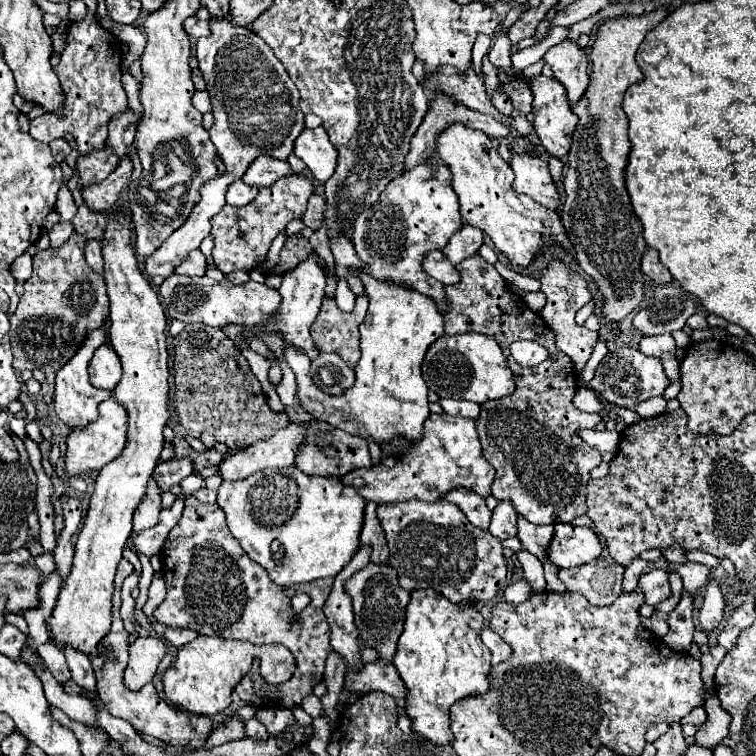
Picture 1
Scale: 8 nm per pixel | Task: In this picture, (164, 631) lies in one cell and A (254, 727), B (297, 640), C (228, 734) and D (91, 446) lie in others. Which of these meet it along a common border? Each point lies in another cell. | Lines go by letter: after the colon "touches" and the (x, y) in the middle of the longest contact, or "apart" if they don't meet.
A: apart
B: touches (177, 626)
C: apart
D: apart

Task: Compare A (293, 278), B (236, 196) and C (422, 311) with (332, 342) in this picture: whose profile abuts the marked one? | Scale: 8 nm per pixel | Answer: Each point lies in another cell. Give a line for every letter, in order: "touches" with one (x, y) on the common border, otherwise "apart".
A: touches (313, 322)
B: apart
C: touches (358, 330)

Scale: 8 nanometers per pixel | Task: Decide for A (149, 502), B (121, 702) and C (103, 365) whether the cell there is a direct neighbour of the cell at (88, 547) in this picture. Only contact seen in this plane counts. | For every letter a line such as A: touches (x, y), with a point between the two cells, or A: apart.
A: touches (139, 503)
B: touches (110, 609)
C: touches (120, 366)

